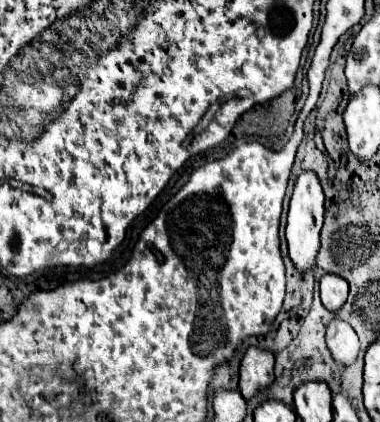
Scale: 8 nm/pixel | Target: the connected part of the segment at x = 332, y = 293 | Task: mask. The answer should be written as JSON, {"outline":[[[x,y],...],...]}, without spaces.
{"outline":[[[326,273],[322,279],[320,279],[320,297],[322,297],[322,305],[336,313],[344,303],[346,303],[346,297],[348,297],[348,283],[344,279],[340,279],[338,275],[332,275],[332,273]]]}

